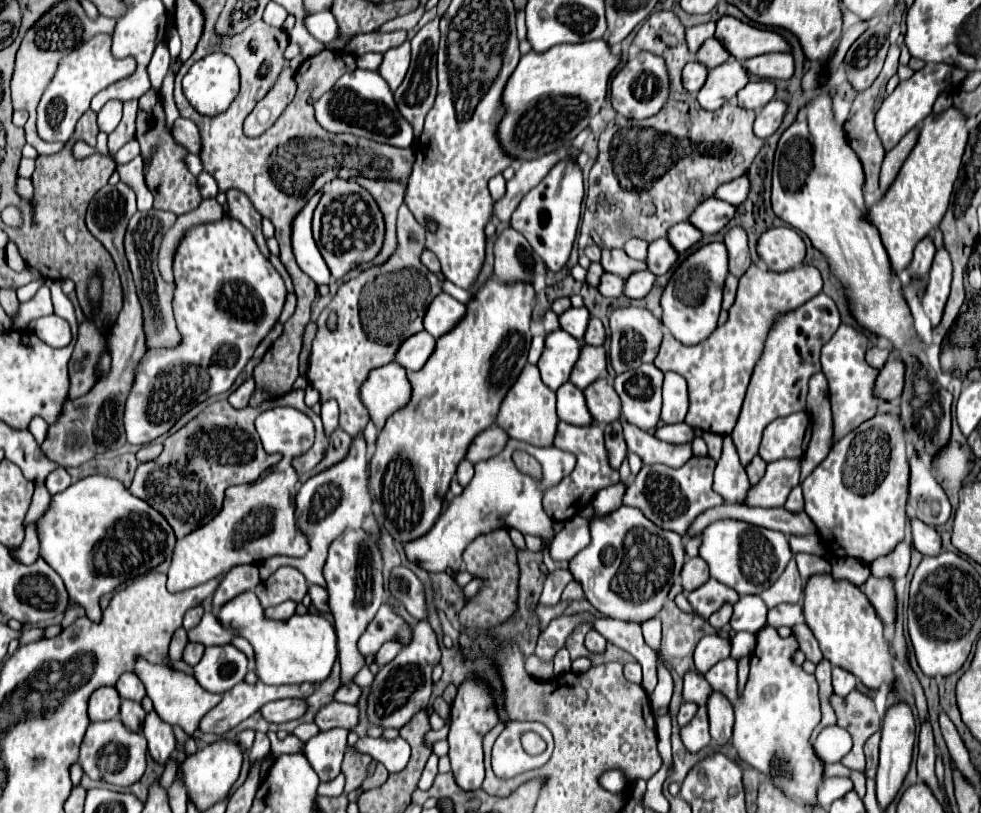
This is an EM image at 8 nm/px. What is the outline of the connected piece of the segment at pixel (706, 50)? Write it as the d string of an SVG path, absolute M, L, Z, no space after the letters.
M710 38L702 44L702 48L698 50L698 62L702 62L708 70L720 66L722 62L726 62L730 58L728 50L722 48L722 44L716 38Z

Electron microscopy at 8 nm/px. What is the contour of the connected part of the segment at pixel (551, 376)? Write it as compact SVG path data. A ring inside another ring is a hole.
M556 330L546 336L546 346L540 356L538 368L542 374L542 382L550 390L558 390L562 382L570 380L570 370L574 370L574 362L578 362L578 352L582 350L582 342L566 334L564 330Z

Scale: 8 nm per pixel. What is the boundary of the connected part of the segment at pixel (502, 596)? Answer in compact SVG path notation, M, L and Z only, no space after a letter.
M492 530L490 534L482 534L476 538L464 552L466 570L478 578L484 578L484 588L478 592L460 612L462 626L480 626L490 628L506 620L516 610L516 582L518 582L518 562L516 562L516 548L506 530Z

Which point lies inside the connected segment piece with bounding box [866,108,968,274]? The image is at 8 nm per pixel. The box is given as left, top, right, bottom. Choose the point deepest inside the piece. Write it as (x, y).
(916, 201)

